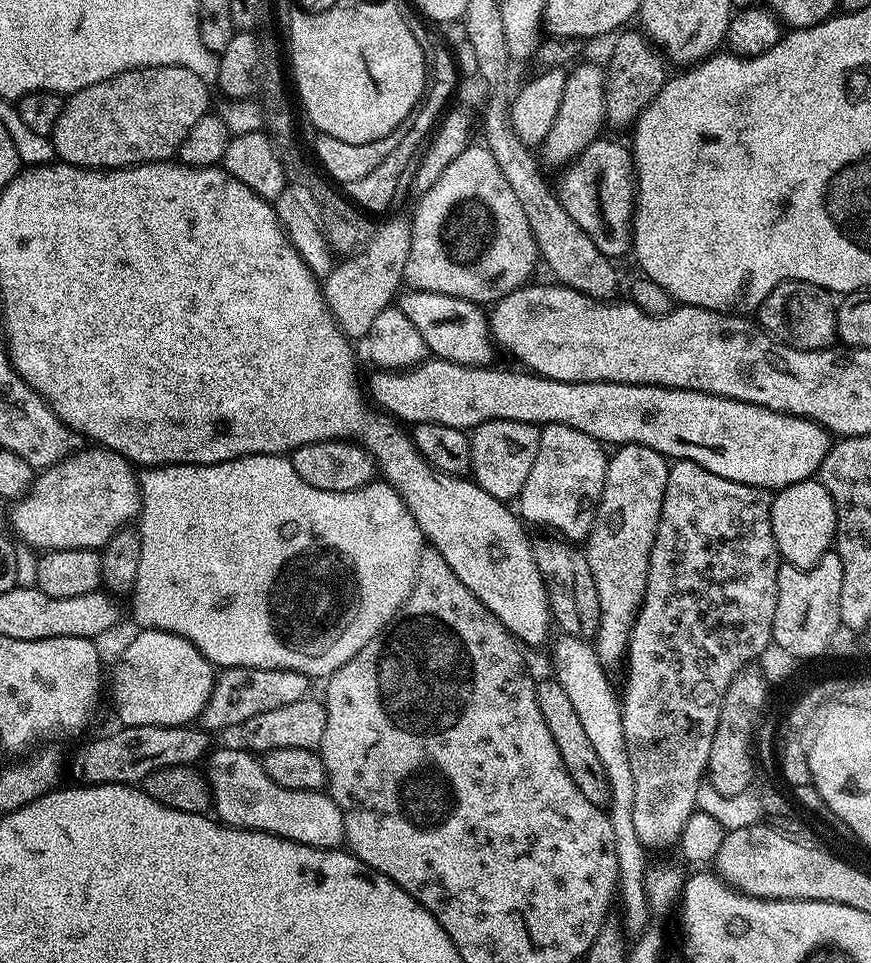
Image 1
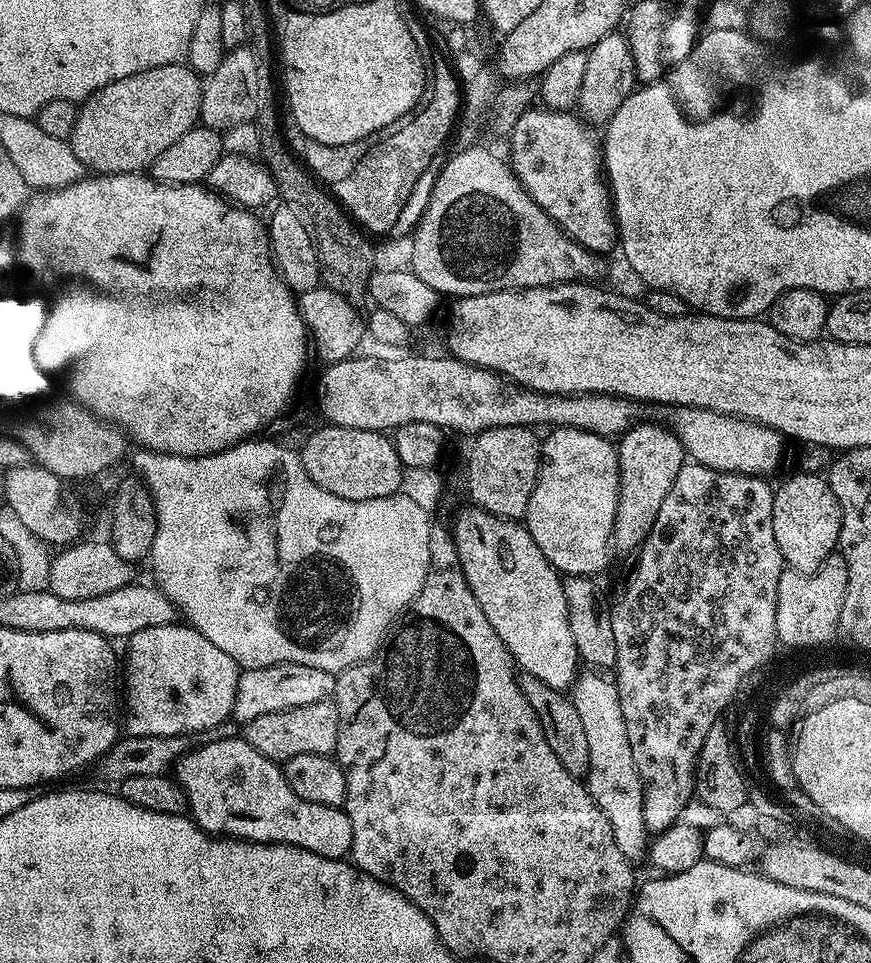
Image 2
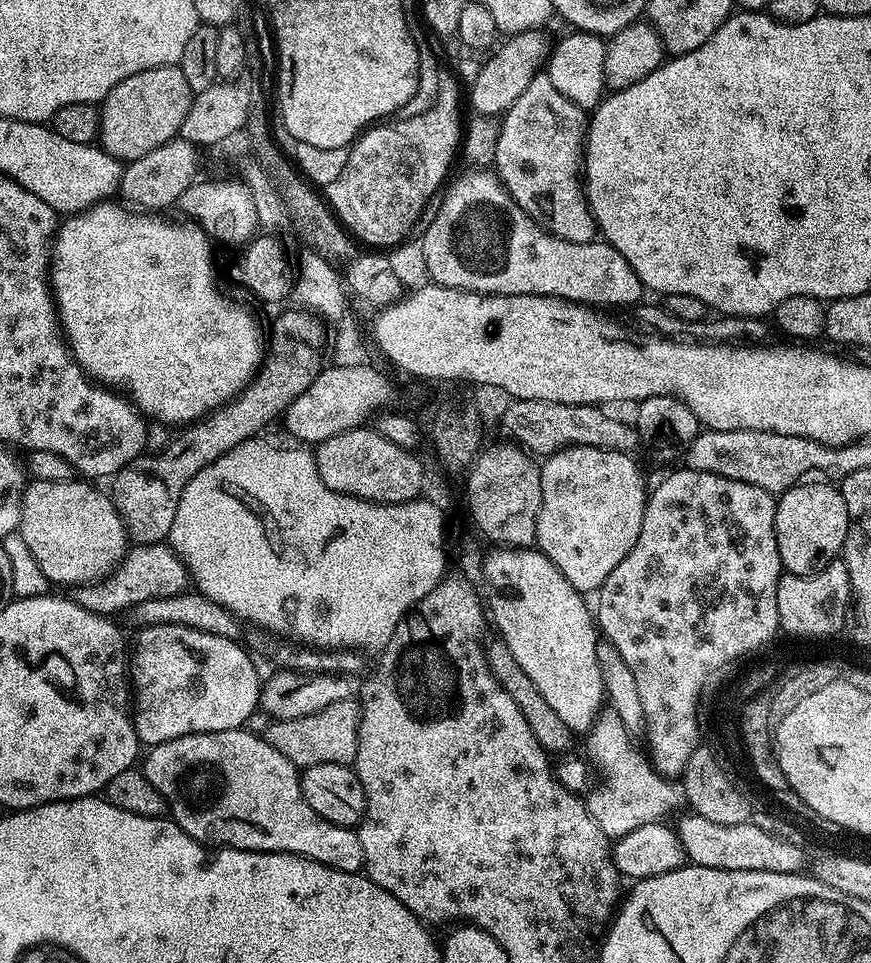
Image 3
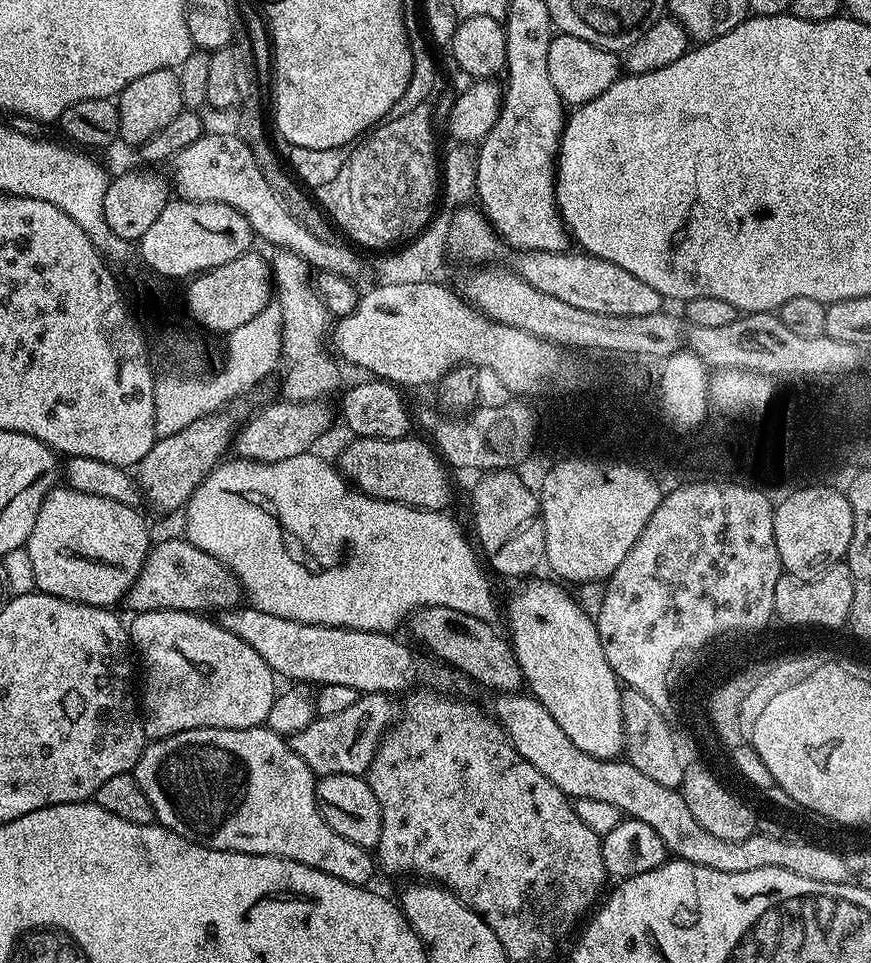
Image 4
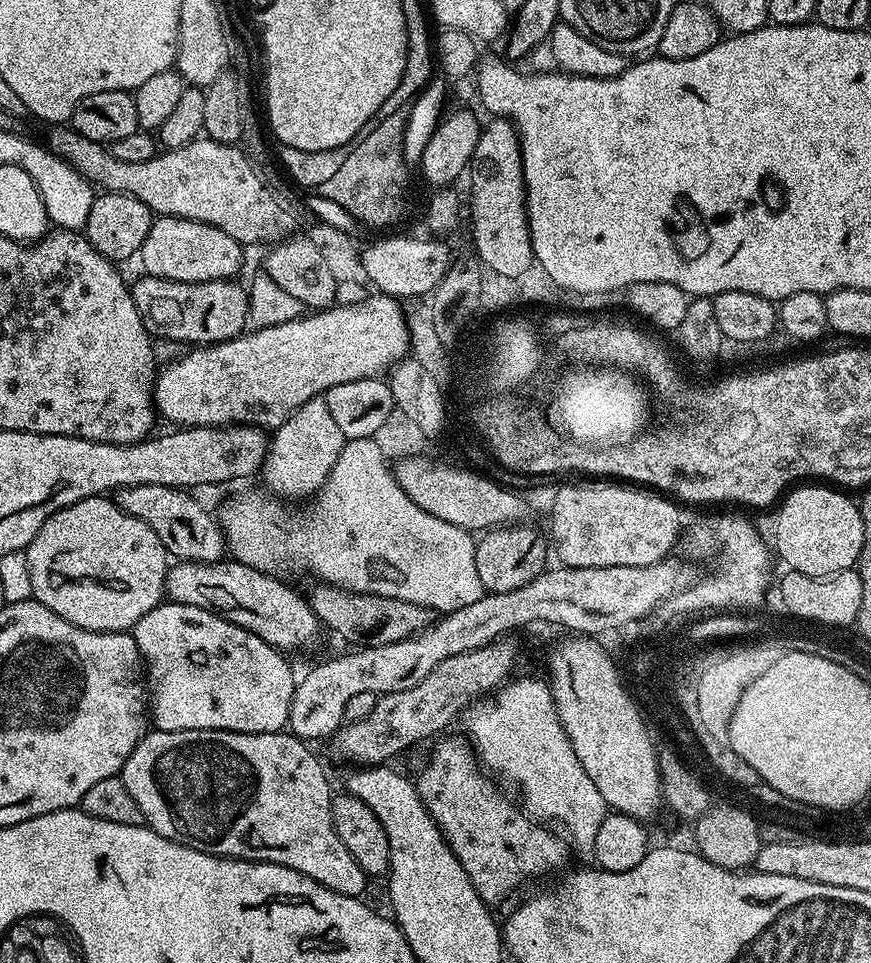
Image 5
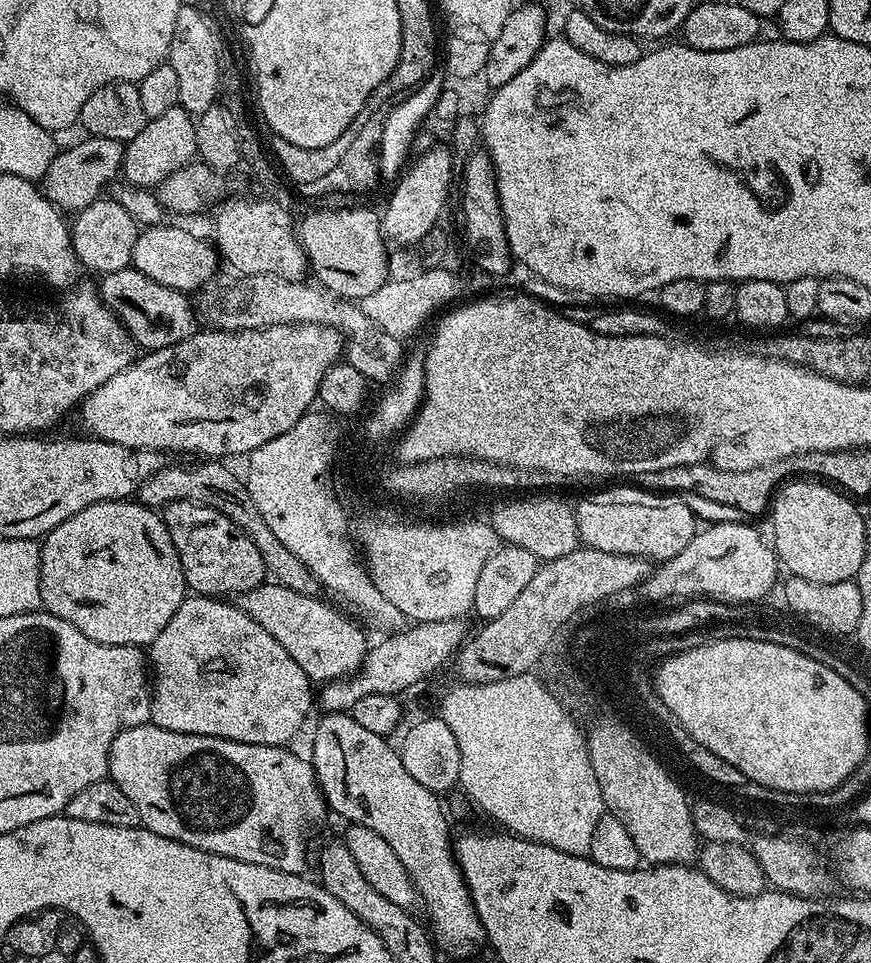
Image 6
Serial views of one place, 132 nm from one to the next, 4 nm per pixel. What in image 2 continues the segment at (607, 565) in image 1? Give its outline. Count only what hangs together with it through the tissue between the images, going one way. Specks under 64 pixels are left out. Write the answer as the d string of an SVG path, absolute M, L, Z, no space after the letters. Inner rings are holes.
M636 422L619 437L618 455L620 493L611 543L615 551L617 548L620 552L635 553L650 534L654 518L658 518L658 510L662 510L662 501L666 499L666 494L670 494L674 478L678 478L678 470L686 462L686 453L682 442L670 428L662 424L660 426Z

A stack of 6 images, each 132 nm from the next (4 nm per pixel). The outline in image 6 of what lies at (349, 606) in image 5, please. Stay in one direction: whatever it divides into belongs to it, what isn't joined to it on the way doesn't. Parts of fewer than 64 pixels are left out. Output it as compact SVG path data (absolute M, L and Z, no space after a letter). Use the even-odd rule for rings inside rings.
M200 462L204 464L172 464L157 470L157 472L142 485L138 493L138 500L141 504L147 504L149 508L159 509L170 502L179 500L193 500L195 504L205 504L233 520L245 534L258 546L258 554L262 554L265 573L275 583L286 586L290 590L298 590L298 594L307 596L320 596L322 589L320 583L310 574L310 570L278 538L274 538L270 526L262 519L258 506L254 506L254 498L250 498L247 483L240 480L227 468L224 462Z

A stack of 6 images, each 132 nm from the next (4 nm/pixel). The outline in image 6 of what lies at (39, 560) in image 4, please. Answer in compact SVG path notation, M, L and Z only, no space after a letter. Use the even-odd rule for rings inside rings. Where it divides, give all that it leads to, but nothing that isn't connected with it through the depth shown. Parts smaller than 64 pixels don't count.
M135 499L103 500L86 506L50 530L40 544L41 605L99 644L151 646L185 598L182 562L174 542L170 542L163 515Z

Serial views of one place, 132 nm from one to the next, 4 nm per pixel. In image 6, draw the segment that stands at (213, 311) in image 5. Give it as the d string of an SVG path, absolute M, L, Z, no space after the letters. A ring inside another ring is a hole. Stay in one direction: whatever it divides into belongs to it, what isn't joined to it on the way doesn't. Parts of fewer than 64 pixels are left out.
M127 267L122 270L103 273L99 277L98 291L104 305L118 317L141 349L165 348L182 342L198 328L198 316L188 305L189 297L170 286L154 282L137 268Z

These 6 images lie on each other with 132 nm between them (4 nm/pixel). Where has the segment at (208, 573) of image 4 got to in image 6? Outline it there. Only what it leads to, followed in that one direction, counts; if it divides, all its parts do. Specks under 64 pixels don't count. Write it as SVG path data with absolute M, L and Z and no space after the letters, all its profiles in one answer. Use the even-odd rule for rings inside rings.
M265 582L254 590L239 593L238 606L247 616L254 618L254 622L258 622L258 626L262 626L262 630L266 630L266 634L270 634L270 638L274 638L278 646L298 662L298 666L302 666L309 680L340 680L360 671L370 640L364 637L363 630L350 617L331 608L324 598L298 594L298 590Z

